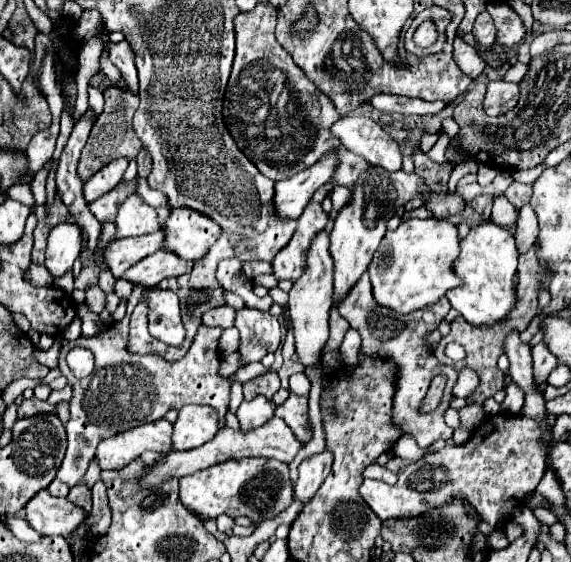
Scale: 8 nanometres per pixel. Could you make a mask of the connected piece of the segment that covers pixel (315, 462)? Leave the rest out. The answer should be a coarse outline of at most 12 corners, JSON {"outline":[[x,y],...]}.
{"outline":[[323,451],[299,465],[295,499],[307,505],[333,463]]}

